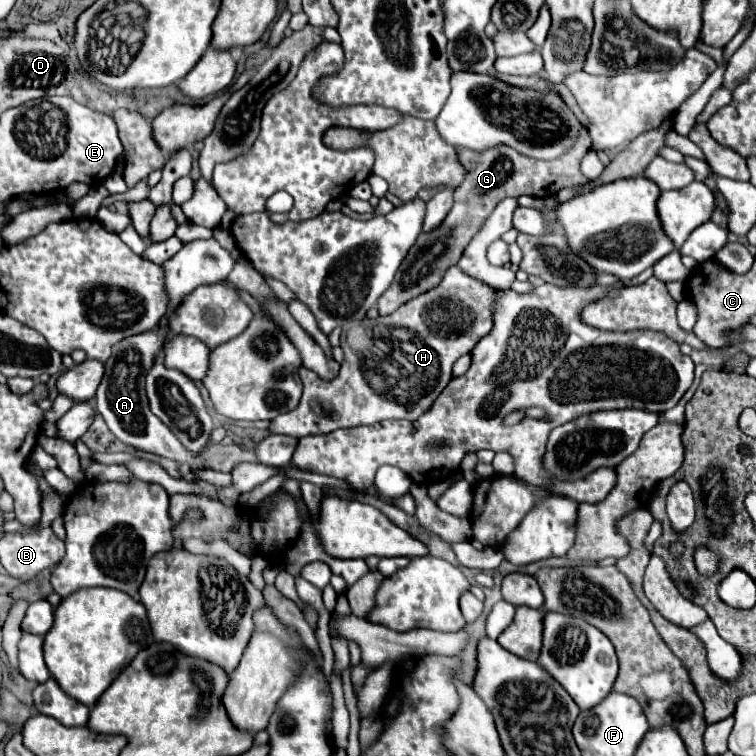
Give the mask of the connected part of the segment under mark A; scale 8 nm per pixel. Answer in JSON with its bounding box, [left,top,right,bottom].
[95,327,203,469]

